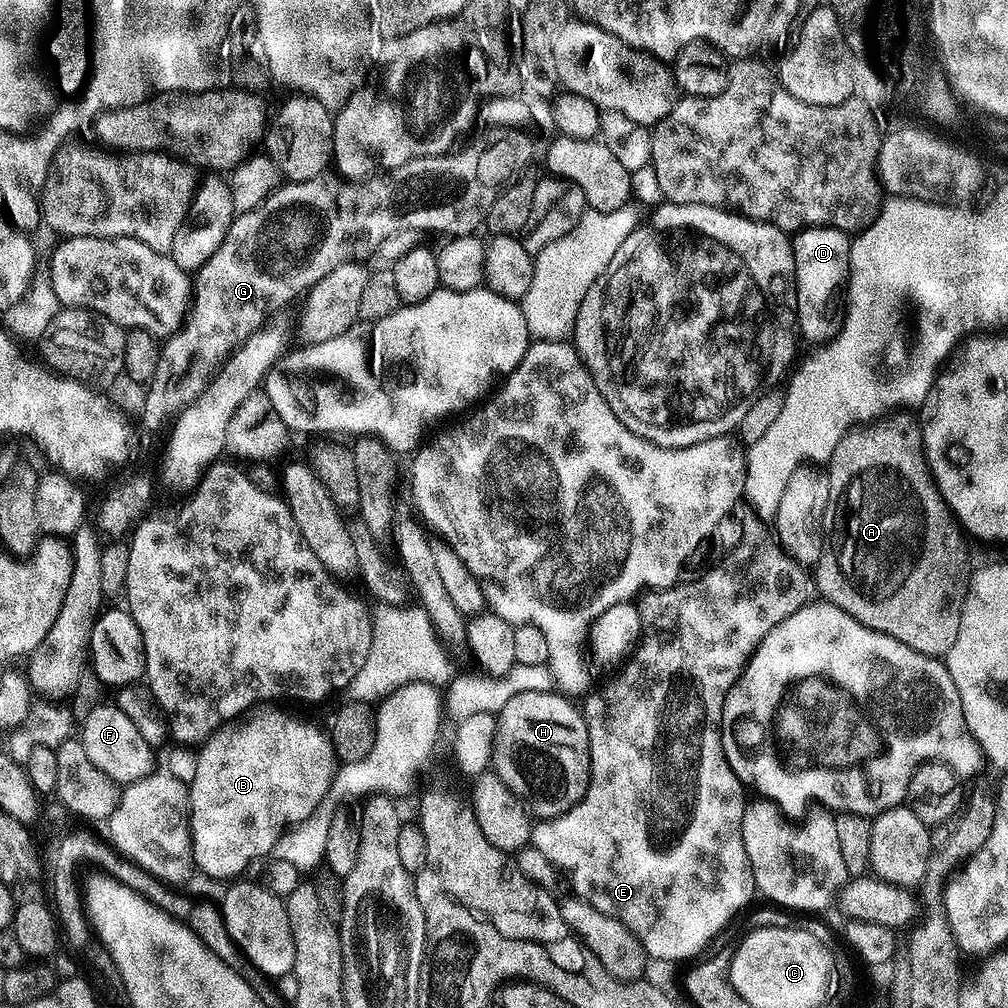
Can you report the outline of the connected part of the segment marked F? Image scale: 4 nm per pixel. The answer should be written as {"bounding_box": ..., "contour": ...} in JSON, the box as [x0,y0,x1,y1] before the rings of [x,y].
{"bounding_box":[78,702,157,786],"contour":[[[101,702],[97,708],[90,710],[90,714],[79,725],[78,738],[84,743],[90,762],[94,762],[94,766],[98,766],[98,770],[102,770],[102,774],[109,776],[115,784],[127,786],[138,782],[157,767],[156,756],[152,753],[155,752],[153,745],[148,744],[142,734],[138,734],[138,726],[134,726],[134,722],[130,722],[130,718],[126,718],[126,714],[122,714],[115,703]]]}

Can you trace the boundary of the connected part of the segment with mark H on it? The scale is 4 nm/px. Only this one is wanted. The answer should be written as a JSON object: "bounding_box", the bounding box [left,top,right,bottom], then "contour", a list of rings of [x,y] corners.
{"bounding_box":[494,692,592,818],"contour":[[[527,692],[526,694],[515,696],[508,700],[504,709],[498,713],[498,739],[495,742],[494,755],[495,774],[501,782],[508,785],[513,795],[520,797],[525,805],[540,818],[560,816],[566,810],[573,808],[586,794],[588,783],[590,782],[590,766],[592,765],[592,759],[590,758],[590,742],[588,741],[588,727],[584,721],[584,713],[577,705],[575,708],[575,706],[571,704],[573,703],[571,699],[565,698],[563,695],[560,695],[561,697],[556,695],[557,694],[553,694],[552,692]]]}

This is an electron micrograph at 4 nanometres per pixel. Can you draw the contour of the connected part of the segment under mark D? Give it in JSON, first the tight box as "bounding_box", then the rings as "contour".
{"bounding_box":[791,226,852,346],"contour":[[[805,226],[791,237],[794,254],[794,303],[796,326],[801,337],[819,346],[836,336],[842,319],[842,297],[846,292],[848,259],[852,249],[849,233],[837,228]]]}

